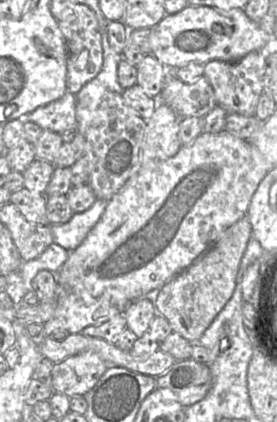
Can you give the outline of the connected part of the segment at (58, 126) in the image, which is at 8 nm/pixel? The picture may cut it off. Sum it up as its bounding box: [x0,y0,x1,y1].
[23,92,76,133]

